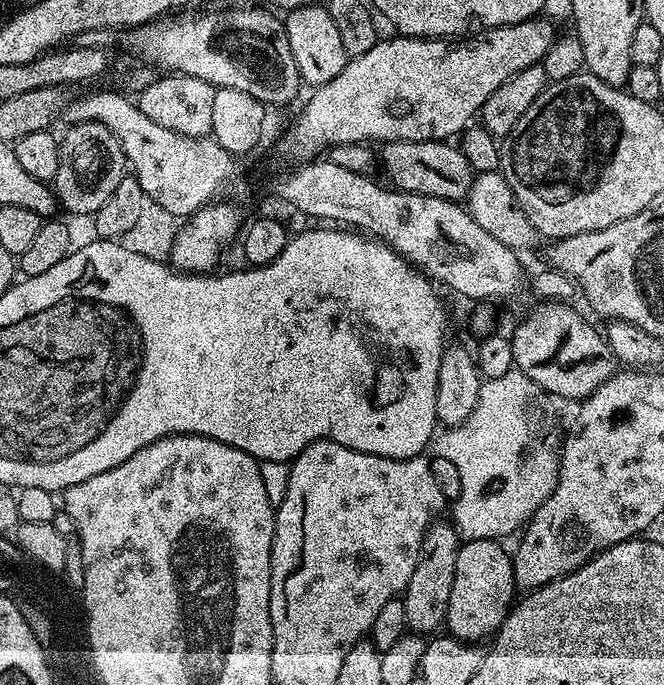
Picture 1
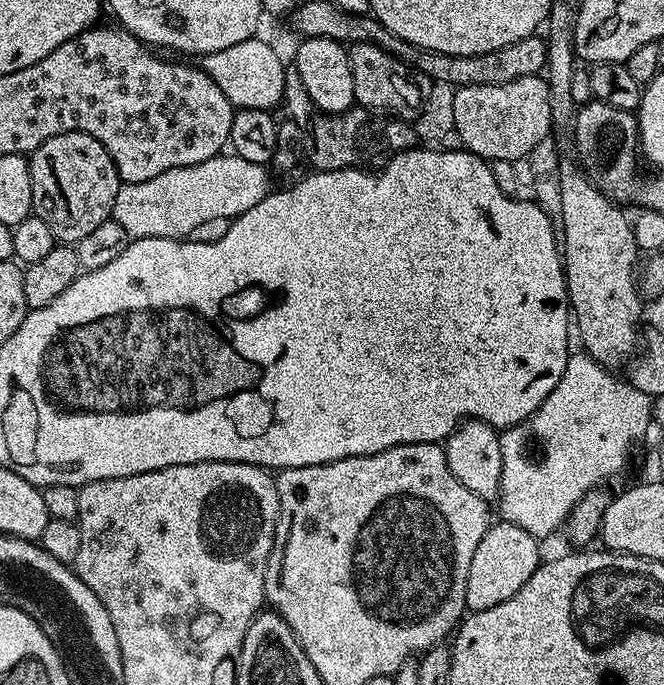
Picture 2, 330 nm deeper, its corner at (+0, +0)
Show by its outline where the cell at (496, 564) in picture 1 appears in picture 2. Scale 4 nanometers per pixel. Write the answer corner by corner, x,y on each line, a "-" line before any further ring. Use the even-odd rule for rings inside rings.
507,522
489,523
486,534
482,534
482,542
478,542
478,550
474,550
474,558
470,558
470,574
466,574
465,609
475,614
478,610
490,610
498,606
498,602
506,602
530,582
534,570
541,567
540,544
535,536
526,534
522,526
514,526

